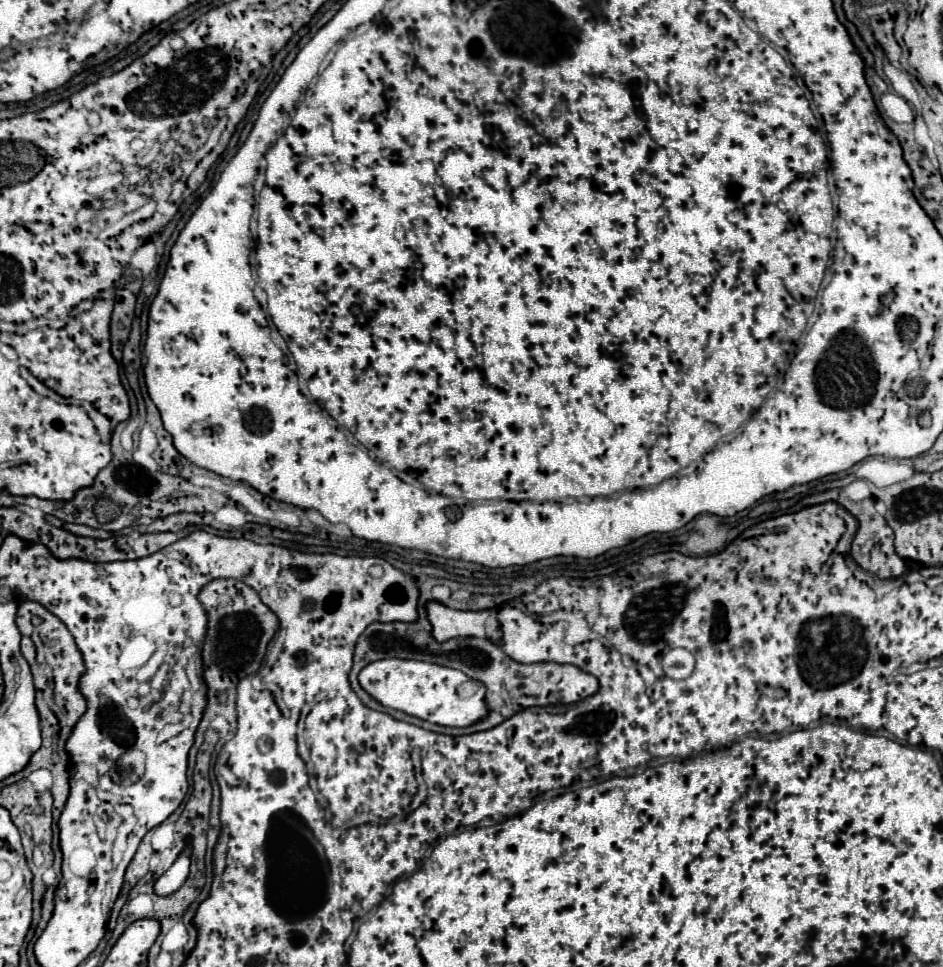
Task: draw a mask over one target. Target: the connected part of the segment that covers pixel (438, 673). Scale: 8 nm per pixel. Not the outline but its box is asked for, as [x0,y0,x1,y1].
[358,658,486,728]

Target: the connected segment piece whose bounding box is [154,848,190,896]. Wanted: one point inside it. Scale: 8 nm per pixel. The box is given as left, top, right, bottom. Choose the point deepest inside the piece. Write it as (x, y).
(173, 878)

